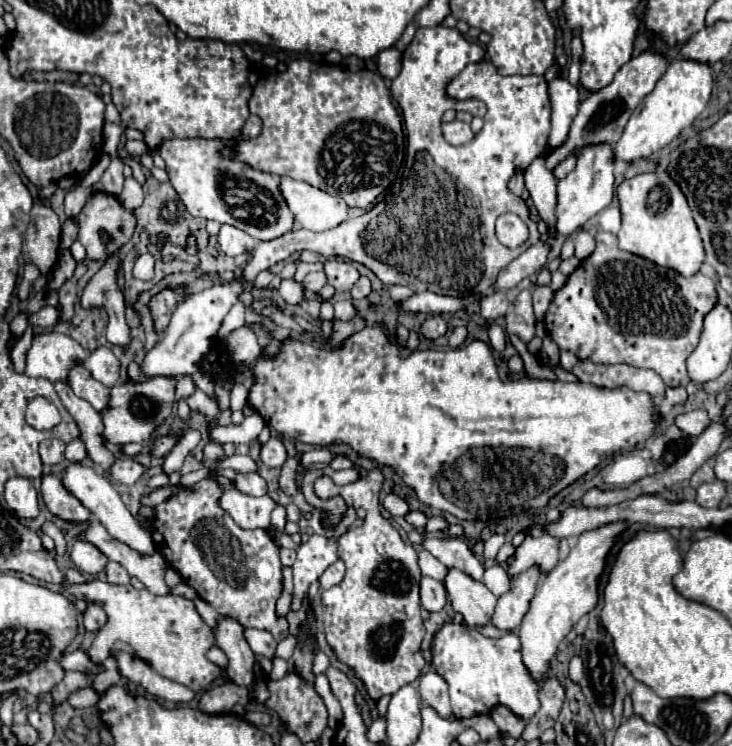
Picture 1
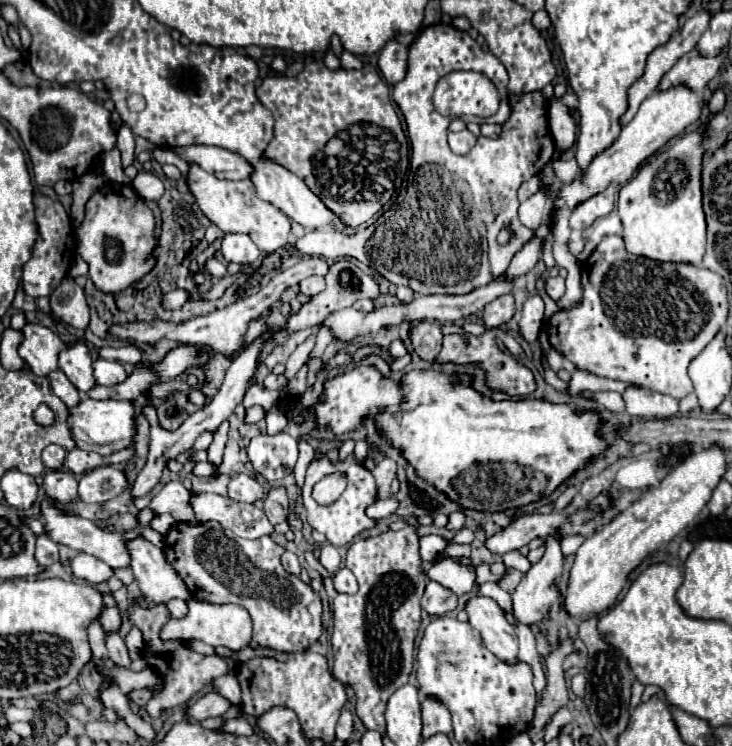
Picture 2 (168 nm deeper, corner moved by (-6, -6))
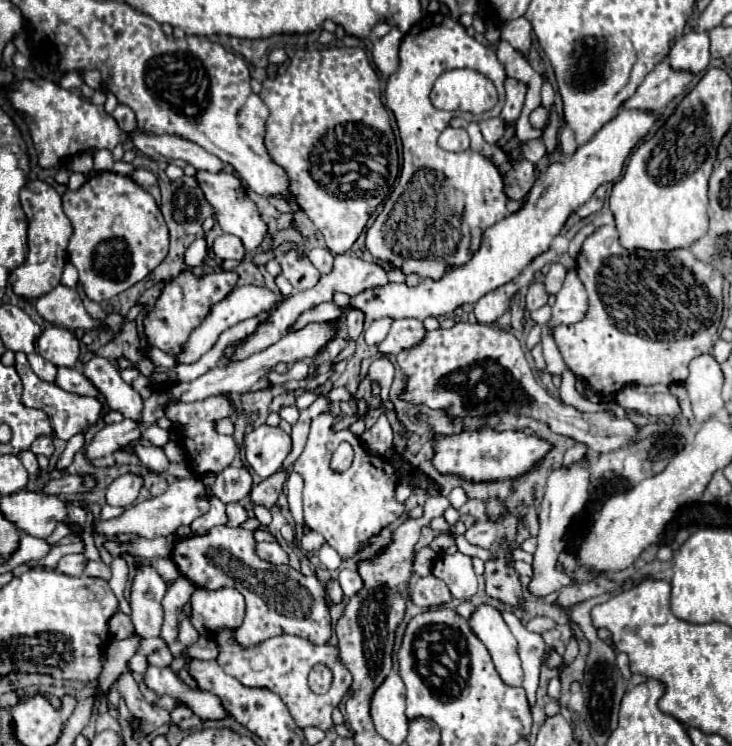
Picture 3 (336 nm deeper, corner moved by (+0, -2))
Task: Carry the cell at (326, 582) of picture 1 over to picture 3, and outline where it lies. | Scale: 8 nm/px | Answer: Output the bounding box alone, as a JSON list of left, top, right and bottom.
[339,568,363,598]

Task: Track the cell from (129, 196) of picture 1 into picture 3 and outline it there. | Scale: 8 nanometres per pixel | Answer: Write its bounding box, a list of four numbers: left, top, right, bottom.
[93,150,113,172]

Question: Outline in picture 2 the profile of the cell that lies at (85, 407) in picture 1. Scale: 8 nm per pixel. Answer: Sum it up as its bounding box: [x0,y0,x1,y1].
[49,370,81,408]

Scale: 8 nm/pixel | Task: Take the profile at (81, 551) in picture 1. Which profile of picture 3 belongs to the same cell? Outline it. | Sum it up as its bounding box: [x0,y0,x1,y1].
[55,554,87,576]

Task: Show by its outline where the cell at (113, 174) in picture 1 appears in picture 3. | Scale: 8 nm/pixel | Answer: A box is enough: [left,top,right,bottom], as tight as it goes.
[113,104,137,132]

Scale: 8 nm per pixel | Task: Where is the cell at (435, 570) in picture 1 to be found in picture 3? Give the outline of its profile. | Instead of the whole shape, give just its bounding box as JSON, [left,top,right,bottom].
[433,552,477,600]

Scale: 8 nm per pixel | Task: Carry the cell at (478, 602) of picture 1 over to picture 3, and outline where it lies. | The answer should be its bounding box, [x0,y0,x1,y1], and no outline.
[469,606,523,686]

